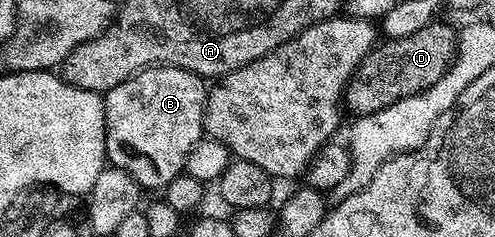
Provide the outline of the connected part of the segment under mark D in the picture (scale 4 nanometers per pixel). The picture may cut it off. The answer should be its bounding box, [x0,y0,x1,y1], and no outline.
[345,22,457,117]

